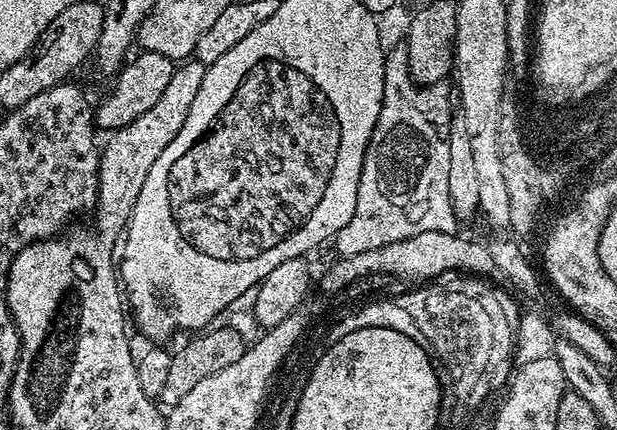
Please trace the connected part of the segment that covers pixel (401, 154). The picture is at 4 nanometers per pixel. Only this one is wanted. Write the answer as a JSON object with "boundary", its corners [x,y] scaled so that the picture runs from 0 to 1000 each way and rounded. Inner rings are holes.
{"boundary":[[[647,112],[626,128],[621,156],[621,240],[595,337],[579,437],[579,484],[540,556],[543,591],[575,595],[595,579],[618,577],[639,560],[676,549],[682,540],[739,542],[741,509],[728,465],[728,326],[734,272],[734,228],[724,221],[723,198],[682,200],[666,181],[658,114]]]}

